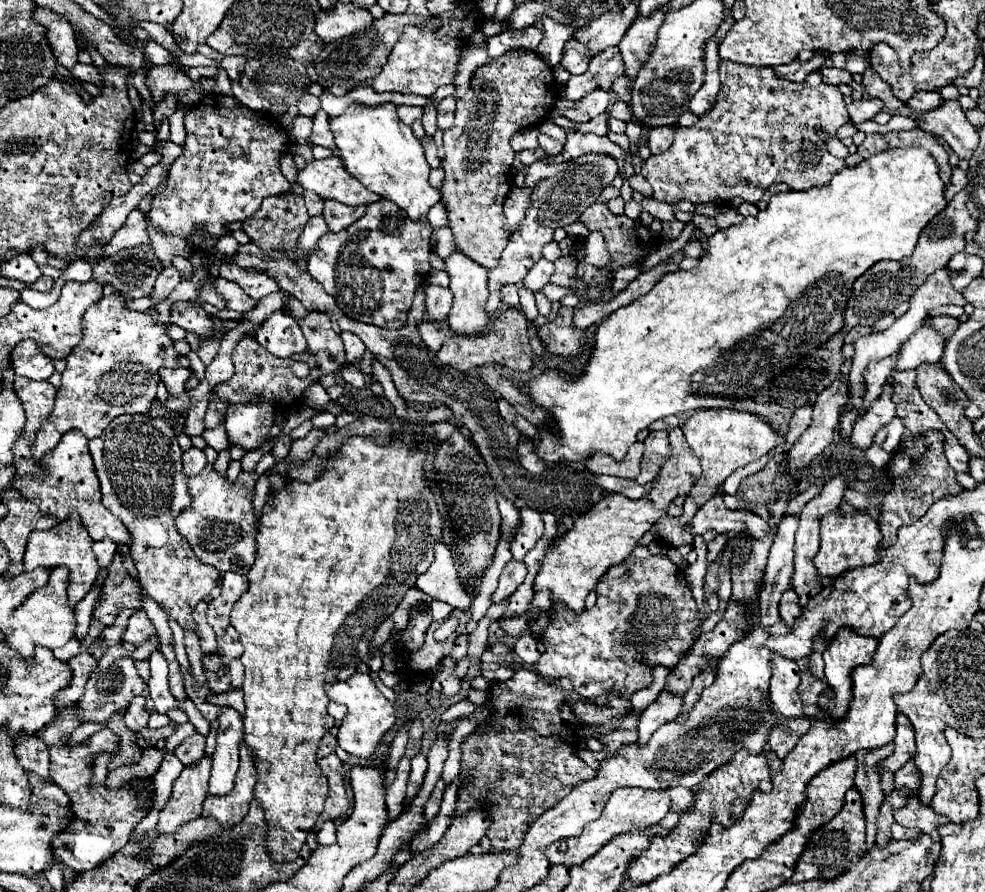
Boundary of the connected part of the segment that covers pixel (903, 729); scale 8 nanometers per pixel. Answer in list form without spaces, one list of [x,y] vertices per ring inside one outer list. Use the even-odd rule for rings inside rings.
[[[901,712],[897,714],[897,736],[895,736],[895,750],[893,754],[881,762],[883,770],[897,772],[903,764],[907,764],[915,756],[915,734],[913,734],[913,724],[903,716]]]

